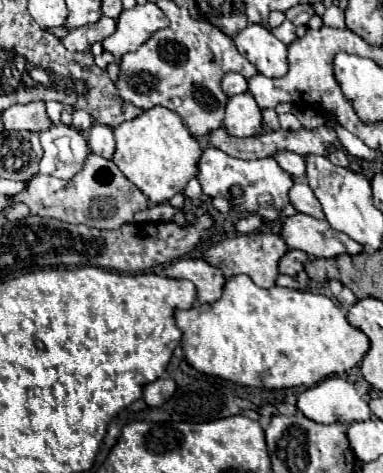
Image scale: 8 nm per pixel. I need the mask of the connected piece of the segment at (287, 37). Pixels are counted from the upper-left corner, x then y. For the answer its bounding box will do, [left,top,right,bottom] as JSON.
[273,21,297,45]

